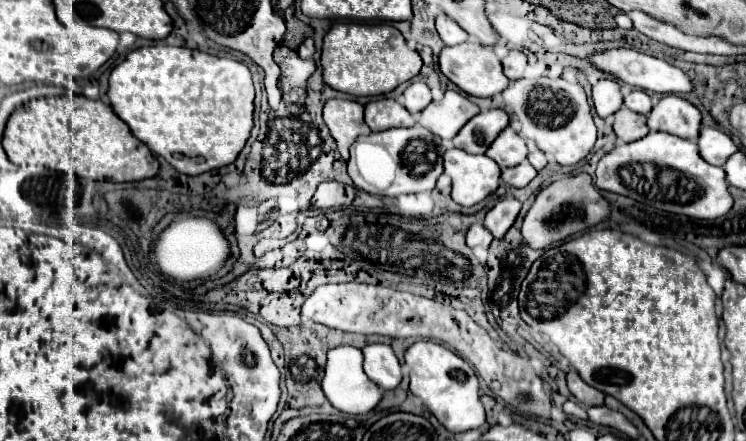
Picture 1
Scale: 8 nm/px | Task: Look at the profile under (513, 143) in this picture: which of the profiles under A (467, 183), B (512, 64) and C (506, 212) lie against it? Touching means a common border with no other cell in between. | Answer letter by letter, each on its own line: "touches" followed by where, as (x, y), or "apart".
A: touches (493, 160)
B: apart
C: apart

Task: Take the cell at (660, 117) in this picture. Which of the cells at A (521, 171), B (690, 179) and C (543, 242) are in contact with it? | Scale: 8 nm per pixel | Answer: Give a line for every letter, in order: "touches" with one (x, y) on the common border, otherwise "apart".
A: apart
B: touches (674, 135)
C: apart

